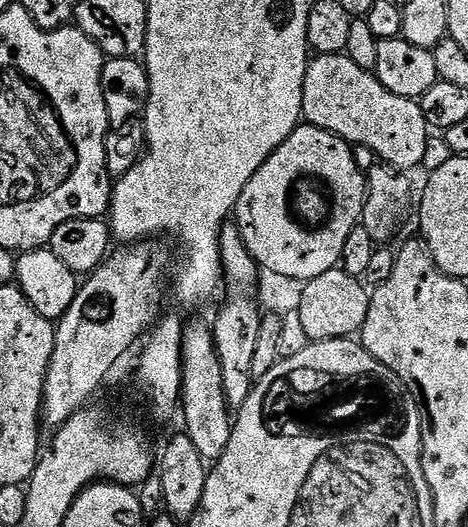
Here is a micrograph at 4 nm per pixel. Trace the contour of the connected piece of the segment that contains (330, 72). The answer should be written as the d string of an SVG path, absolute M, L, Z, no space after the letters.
M323 53L307 64L302 115L307 125L334 133L359 150L371 149L379 162L398 171L417 170L424 159L428 136L422 106L392 90L381 85L371 70L356 67L350 57Z

